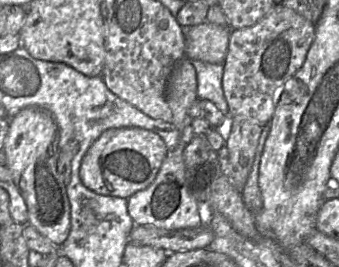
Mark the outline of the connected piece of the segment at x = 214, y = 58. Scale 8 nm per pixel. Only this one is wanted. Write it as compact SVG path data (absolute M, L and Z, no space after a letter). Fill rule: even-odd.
M207 21L185 31L185 56L211 64L223 64L227 57L230 32L229 27L211 24Z

